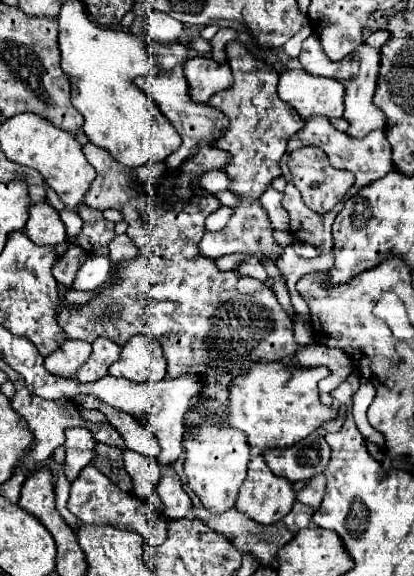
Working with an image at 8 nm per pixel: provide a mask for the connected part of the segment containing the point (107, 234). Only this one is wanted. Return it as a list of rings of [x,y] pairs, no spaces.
[[[85,203],[79,205],[79,217],[83,219],[83,229],[77,235],[77,245],[87,251],[87,255],[107,255],[109,243],[115,237],[115,223],[107,221],[99,209],[87,207]]]

